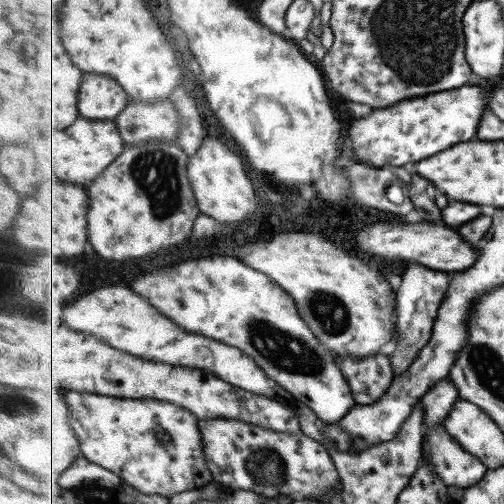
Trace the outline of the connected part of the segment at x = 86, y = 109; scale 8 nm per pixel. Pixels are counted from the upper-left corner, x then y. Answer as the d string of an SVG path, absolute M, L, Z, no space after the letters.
M85 74L81 88L82 116L91 120L113 120L132 100L115 78L107 74Z

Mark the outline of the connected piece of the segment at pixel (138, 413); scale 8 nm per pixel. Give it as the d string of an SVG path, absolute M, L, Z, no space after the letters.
M91 392L64 393L71 409L82 455L90 462L117 474L145 494L174 494L205 487L214 480L208 466L204 434L198 418L173 402L143 398L111 398Z

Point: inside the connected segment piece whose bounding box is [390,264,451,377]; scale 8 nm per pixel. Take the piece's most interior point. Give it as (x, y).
(422, 291)

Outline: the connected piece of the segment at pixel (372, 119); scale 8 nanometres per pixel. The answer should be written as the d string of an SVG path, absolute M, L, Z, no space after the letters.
M468 84L453 91L436 92L421 100L407 100L393 108L375 110L367 118L351 124L349 138L353 152L357 152L361 162L373 167L382 168L387 163L397 167L431 158L459 142L474 141L485 110L490 106L491 95L481 86Z

